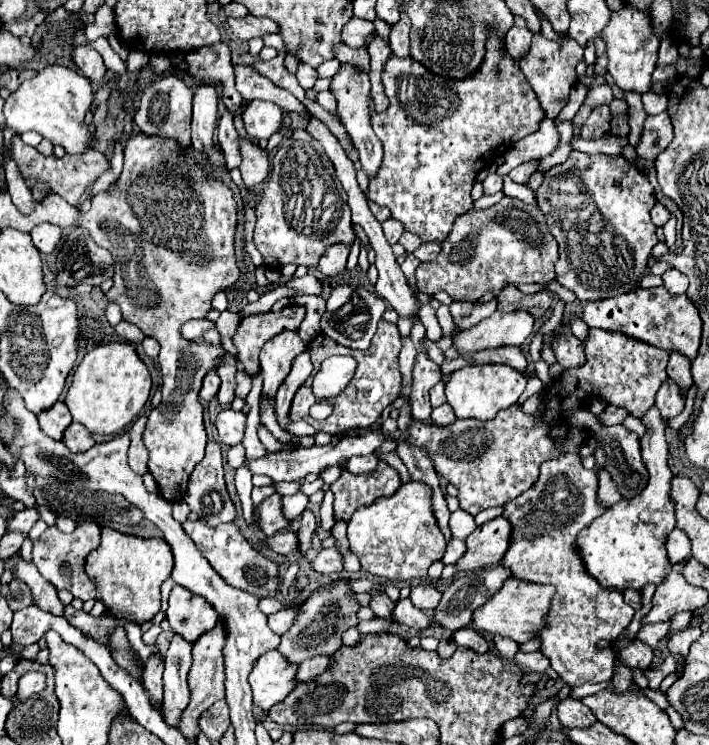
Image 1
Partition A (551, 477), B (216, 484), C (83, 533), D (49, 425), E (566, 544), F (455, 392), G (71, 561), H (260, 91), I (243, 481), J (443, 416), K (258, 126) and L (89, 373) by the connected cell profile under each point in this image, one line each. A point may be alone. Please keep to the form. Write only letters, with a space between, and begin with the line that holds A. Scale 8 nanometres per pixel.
A E
B
C G
D
F
H
I
J
K
L

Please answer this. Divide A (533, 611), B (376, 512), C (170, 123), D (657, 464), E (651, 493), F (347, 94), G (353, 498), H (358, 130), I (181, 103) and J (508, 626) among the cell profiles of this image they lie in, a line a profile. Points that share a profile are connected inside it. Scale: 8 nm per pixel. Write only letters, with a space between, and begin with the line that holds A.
A J
B
C I
D E
F H
G

